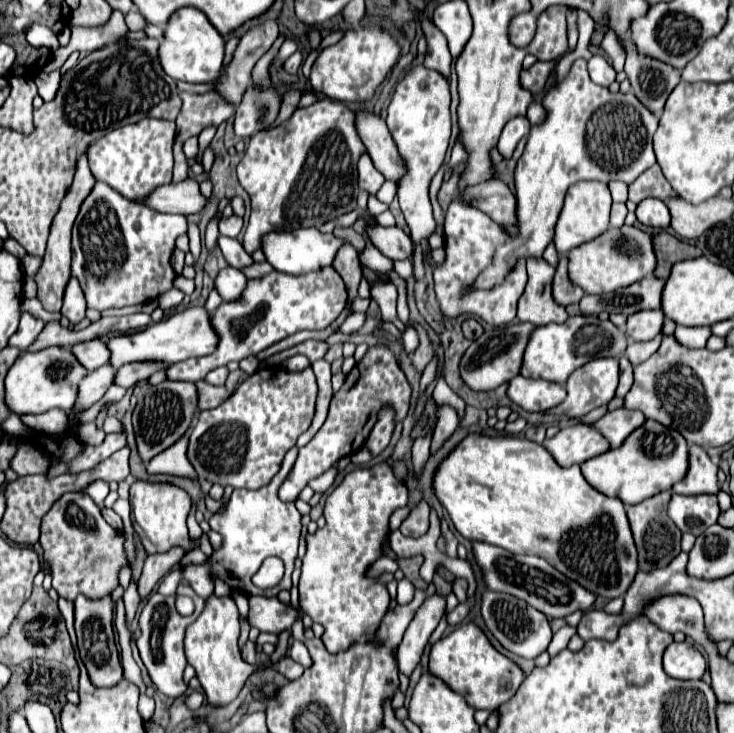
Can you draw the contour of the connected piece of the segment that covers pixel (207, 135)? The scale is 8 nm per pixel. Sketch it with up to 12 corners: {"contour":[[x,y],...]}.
{"contour":[[216,127],[205,128],[198,136],[199,152],[195,157],[202,165],[203,153],[209,146]]}

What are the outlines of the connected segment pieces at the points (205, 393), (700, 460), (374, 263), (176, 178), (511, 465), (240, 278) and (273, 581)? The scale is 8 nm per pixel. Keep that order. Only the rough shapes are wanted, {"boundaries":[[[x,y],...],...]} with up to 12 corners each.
{"boundaries":[[[195,382],[199,410],[217,408],[231,396],[225,386]],[[701,446],[675,494],[717,494],[717,466]],[[367,242],[359,260],[377,272],[391,272],[393,262]],[[183,143],[173,144],[174,167],[172,182],[188,177]],[[469,434],[433,492],[463,538],[623,596],[623,502],[531,440]],[[233,266],[219,270],[215,290],[225,302],[237,300],[247,278]],[[277,557],[264,560],[252,577],[259,588],[277,585],[284,564]]]}

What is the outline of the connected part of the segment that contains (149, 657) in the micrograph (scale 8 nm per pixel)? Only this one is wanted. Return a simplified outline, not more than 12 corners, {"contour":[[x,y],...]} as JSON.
{"contour":[[153,592],[141,612],[137,648],[153,684],[169,698],[187,690],[183,636],[203,610],[179,616],[173,596]]}

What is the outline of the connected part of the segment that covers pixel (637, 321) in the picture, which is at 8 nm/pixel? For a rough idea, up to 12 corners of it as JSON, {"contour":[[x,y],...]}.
{"contour":[[661,310],[627,316],[625,334],[653,340],[663,326]]}

